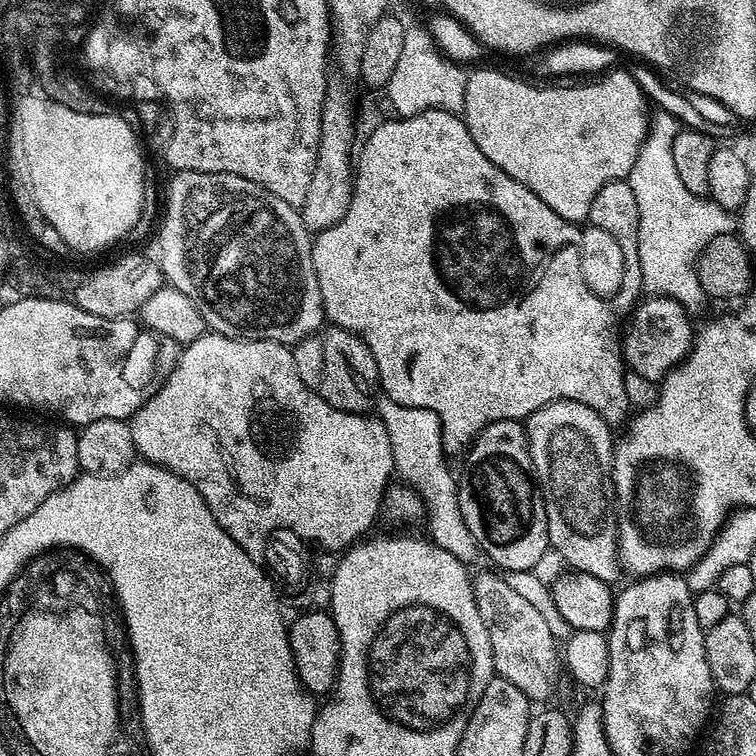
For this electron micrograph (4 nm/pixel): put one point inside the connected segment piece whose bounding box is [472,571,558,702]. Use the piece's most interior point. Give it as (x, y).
(525, 652)

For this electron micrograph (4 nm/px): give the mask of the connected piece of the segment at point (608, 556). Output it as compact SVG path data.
M555 400L526 417L526 431L526 455L532 459L539 495L544 495L542 510L548 519L551 551L557 552L569 569L616 582L622 576L622 565L610 503L613 429L590 406L577 400Z

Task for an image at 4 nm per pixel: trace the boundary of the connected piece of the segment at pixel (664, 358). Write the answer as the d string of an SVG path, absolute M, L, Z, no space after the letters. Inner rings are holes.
M649 295L631 309L632 321L622 332L622 355L625 365L642 378L653 382L663 381L671 368L681 364L692 348L694 324L689 309L674 302L674 298Z

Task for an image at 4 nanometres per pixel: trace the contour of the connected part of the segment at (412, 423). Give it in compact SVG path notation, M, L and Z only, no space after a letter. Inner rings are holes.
M385 396L377 401L376 408L387 430L395 473L403 483L419 493L424 503L429 539L464 564L475 566L484 555L462 516L457 496L458 482L448 470L448 460L441 442L441 420L424 407L402 406Z

